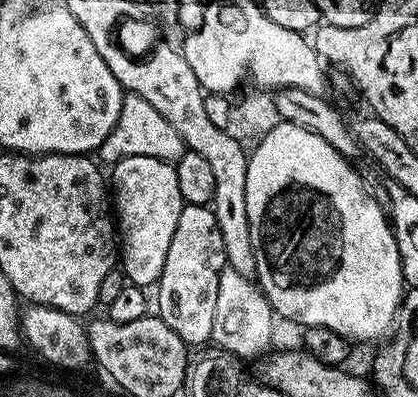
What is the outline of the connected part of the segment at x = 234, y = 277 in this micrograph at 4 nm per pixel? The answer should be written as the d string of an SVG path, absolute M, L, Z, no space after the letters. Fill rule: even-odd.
M225 266L219 271L216 312L213 313L213 333L210 340L216 347L242 359L262 354L273 337L275 314L258 284L246 275Z

